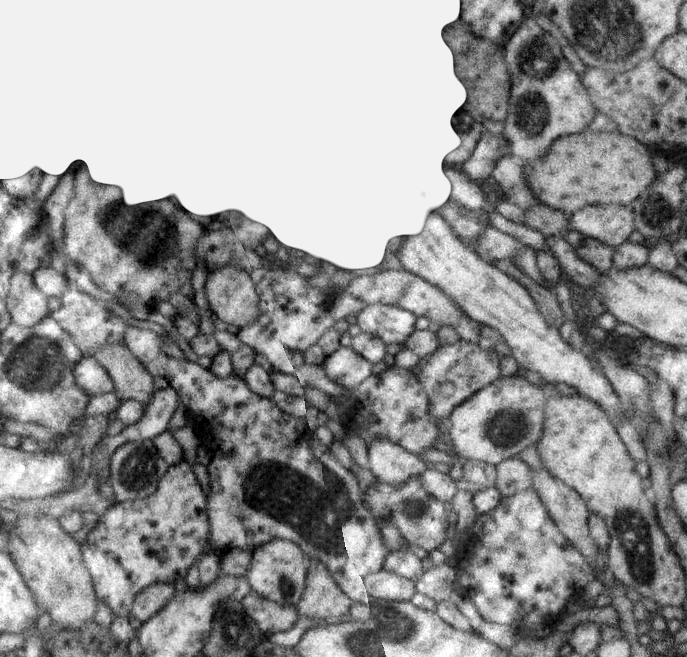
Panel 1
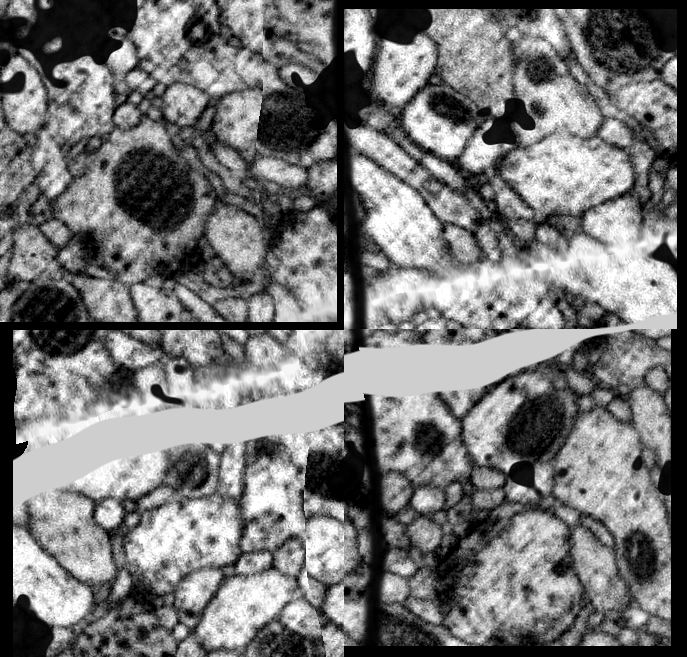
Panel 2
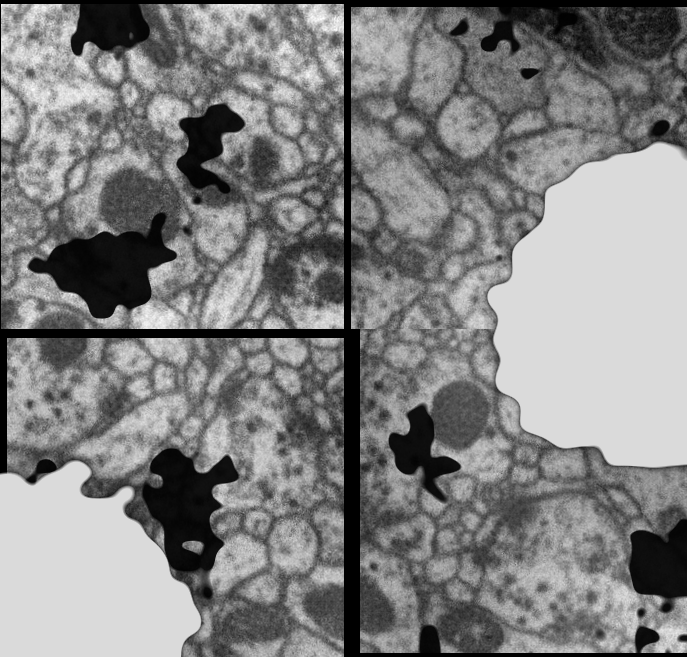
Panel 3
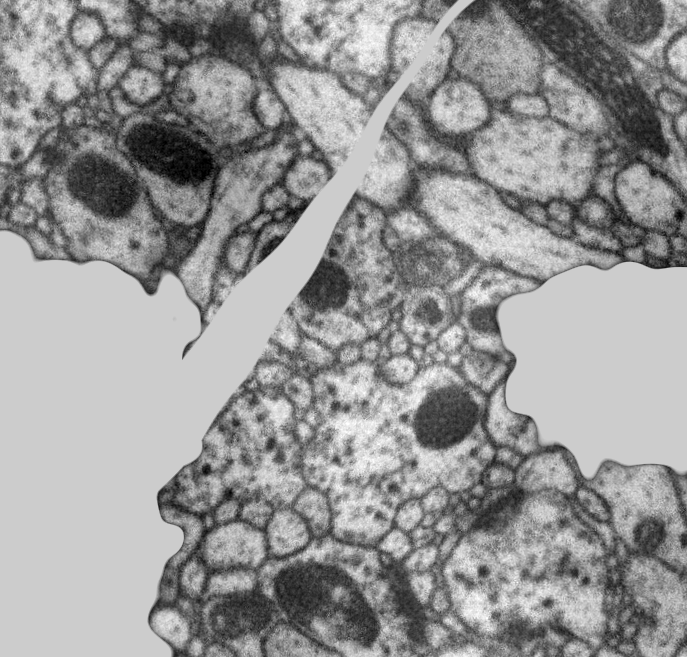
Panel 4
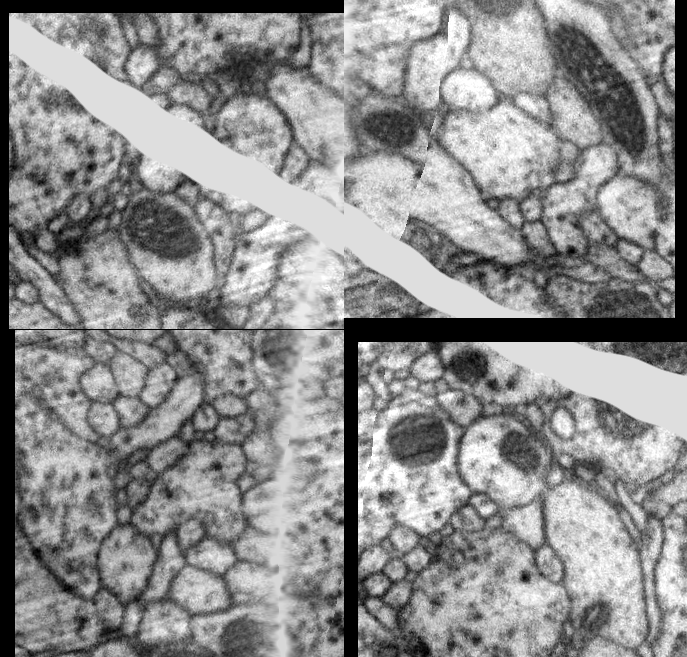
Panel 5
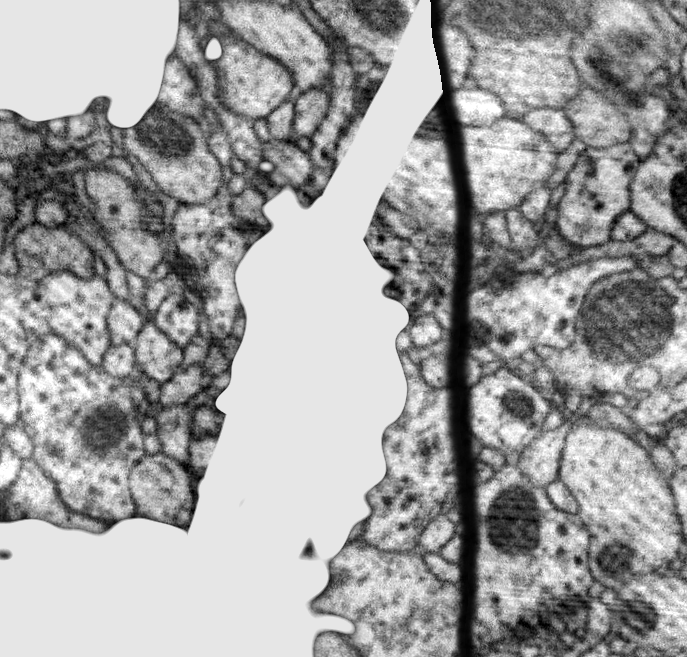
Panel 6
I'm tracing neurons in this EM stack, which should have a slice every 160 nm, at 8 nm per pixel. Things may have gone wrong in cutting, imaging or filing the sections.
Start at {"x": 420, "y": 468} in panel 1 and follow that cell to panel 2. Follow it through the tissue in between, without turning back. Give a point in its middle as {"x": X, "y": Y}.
{"x": 393, "y": 493}

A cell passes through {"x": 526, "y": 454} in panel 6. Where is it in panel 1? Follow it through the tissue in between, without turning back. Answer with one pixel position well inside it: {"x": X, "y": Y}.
{"x": 513, "y": 478}

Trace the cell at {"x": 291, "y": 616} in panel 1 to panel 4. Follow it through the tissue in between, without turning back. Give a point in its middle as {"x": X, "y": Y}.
{"x": 234, "y": 582}

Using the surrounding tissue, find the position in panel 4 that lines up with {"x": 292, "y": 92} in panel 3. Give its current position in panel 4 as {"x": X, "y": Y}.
{"x": 267, "y": 76}

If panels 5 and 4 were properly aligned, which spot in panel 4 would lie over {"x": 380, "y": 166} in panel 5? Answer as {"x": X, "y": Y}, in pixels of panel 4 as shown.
{"x": 395, "y": 157}

